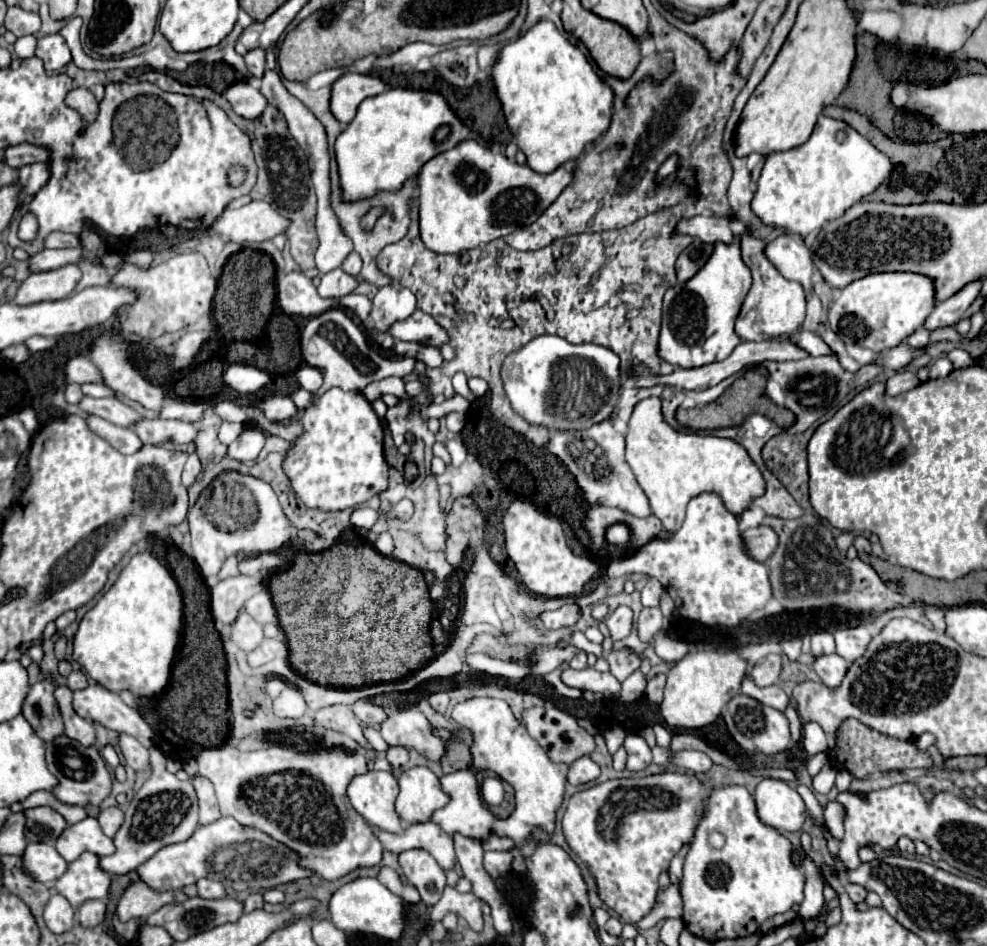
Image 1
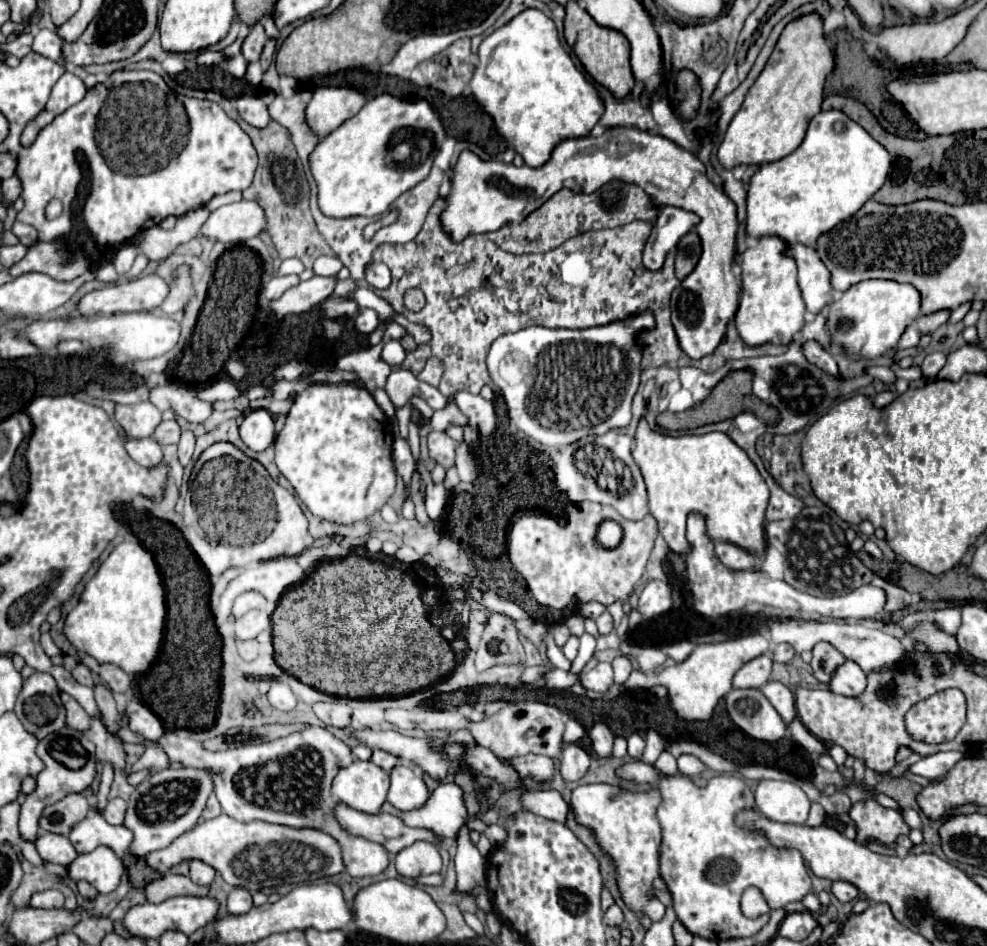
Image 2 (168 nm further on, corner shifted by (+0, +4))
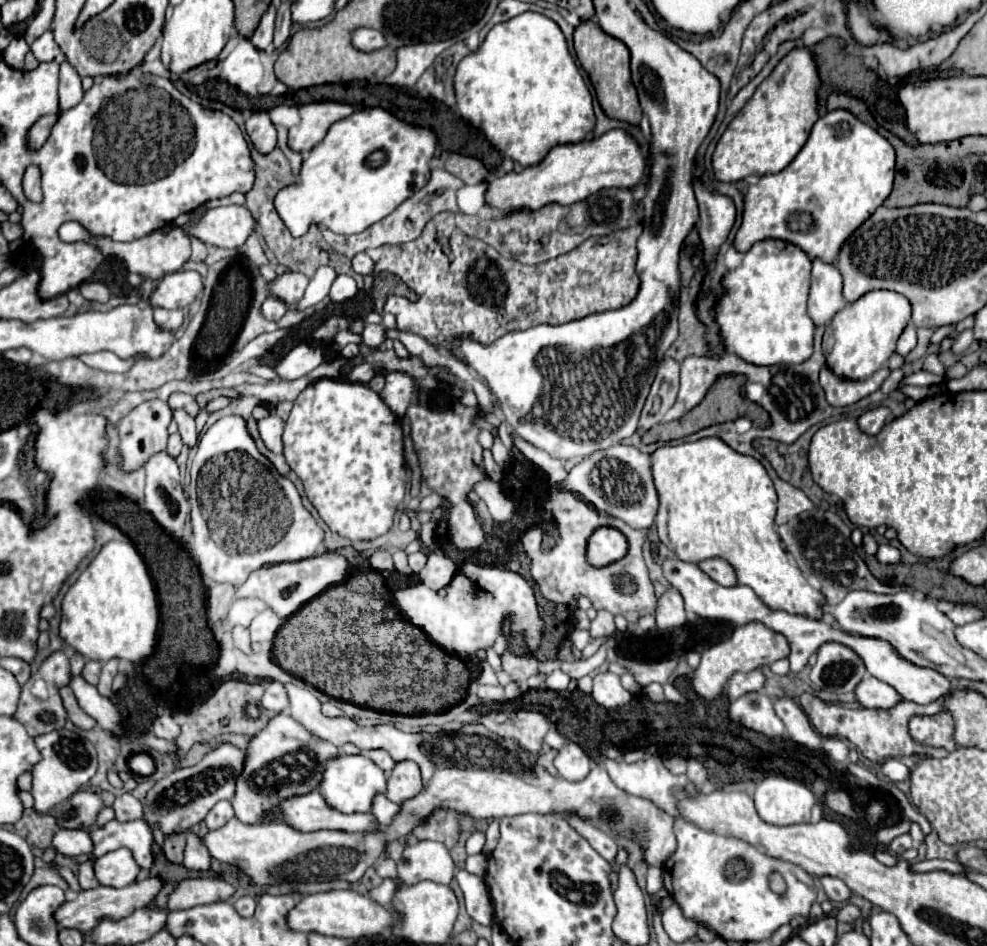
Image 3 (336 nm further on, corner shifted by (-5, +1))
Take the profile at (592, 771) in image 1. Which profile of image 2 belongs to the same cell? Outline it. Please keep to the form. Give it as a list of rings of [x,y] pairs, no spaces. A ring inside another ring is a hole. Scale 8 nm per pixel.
[[[566,745],[560,757],[560,773],[566,781],[580,781],[590,767],[590,755],[578,745]]]

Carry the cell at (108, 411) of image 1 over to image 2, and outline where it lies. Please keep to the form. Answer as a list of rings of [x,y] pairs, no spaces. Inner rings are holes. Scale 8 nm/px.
[[[150,401],[136,405],[116,405],[116,421],[128,437],[144,439],[154,435],[156,425],[162,421],[162,413]]]

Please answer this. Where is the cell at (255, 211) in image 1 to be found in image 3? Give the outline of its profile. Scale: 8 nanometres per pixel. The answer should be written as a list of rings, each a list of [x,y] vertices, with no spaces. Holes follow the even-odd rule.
[[[221,206],[209,210],[197,224],[187,224],[189,236],[221,248],[239,248],[257,228],[253,214],[245,206]]]

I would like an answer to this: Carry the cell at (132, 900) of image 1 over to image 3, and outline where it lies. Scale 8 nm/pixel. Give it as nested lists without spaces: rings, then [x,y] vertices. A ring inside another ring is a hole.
[[[189,878],[189,880],[181,880],[173,888],[167,900],[167,908],[185,910],[199,904],[211,904],[211,902],[227,900],[233,892],[235,888],[219,878]]]

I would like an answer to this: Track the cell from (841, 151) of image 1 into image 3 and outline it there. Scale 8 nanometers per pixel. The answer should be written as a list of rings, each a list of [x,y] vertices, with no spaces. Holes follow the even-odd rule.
[[[847,110],[821,116],[795,160],[777,174],[761,176],[745,194],[743,224],[735,248],[747,252],[755,242],[777,238],[797,244],[809,258],[835,262],[845,236],[865,222],[889,196],[895,174],[893,146]]]

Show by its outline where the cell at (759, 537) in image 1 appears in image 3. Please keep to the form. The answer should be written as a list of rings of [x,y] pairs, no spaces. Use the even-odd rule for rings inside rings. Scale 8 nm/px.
[[[709,558],[709,560],[703,560],[699,566],[711,580],[715,580],[721,586],[735,586],[737,584],[735,582],[735,568],[723,558]]]

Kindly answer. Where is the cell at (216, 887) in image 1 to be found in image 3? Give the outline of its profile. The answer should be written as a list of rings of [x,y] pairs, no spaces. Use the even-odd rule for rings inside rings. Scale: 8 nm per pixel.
[[[187,832],[187,848],[185,848],[185,860],[183,866],[189,870],[211,870],[211,856],[207,848],[201,844],[201,838],[193,832]]]

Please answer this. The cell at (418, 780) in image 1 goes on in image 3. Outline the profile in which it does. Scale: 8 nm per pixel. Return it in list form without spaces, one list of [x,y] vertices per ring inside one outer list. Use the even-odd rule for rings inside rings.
[[[411,760],[397,762],[387,780],[387,798],[395,804],[403,804],[405,800],[417,796],[421,792],[421,772],[419,766]]]

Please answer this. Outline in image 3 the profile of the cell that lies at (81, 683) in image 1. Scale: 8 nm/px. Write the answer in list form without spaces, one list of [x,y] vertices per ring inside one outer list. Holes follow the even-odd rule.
[[[87,660],[87,664],[85,664],[81,676],[83,676],[89,684],[97,684],[97,680],[99,680],[99,672],[101,672],[101,662]]]

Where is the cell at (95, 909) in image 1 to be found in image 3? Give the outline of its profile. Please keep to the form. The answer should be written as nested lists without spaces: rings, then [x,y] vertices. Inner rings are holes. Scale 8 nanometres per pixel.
[[[87,860],[85,864],[81,864],[77,878],[79,878],[79,884],[81,884],[83,890],[89,890],[89,888],[97,888],[99,886],[97,878],[93,876],[93,860]]]

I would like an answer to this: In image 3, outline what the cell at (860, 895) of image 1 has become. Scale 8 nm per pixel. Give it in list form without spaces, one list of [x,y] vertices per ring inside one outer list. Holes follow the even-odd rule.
[[[823,876],[821,878],[821,886],[825,890],[825,894],[829,896],[829,900],[833,902],[847,902],[851,898],[851,890],[847,888],[847,884],[839,878],[831,878],[831,876]]]

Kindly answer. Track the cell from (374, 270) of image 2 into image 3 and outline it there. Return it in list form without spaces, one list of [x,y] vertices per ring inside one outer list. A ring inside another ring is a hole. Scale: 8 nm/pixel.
[[[357,254],[351,262],[353,262],[353,270],[361,276],[369,276],[375,270],[375,262],[367,254]]]

